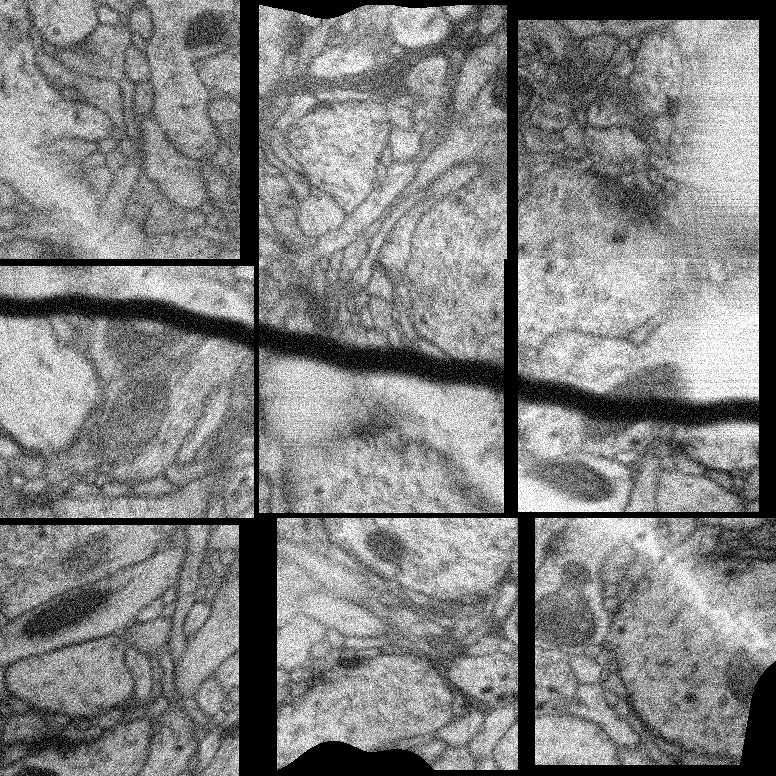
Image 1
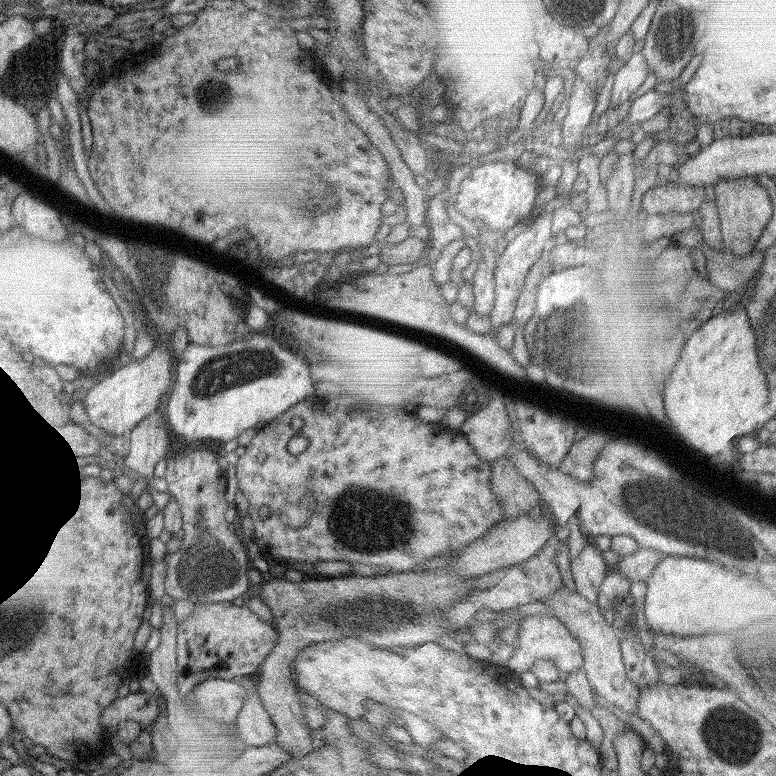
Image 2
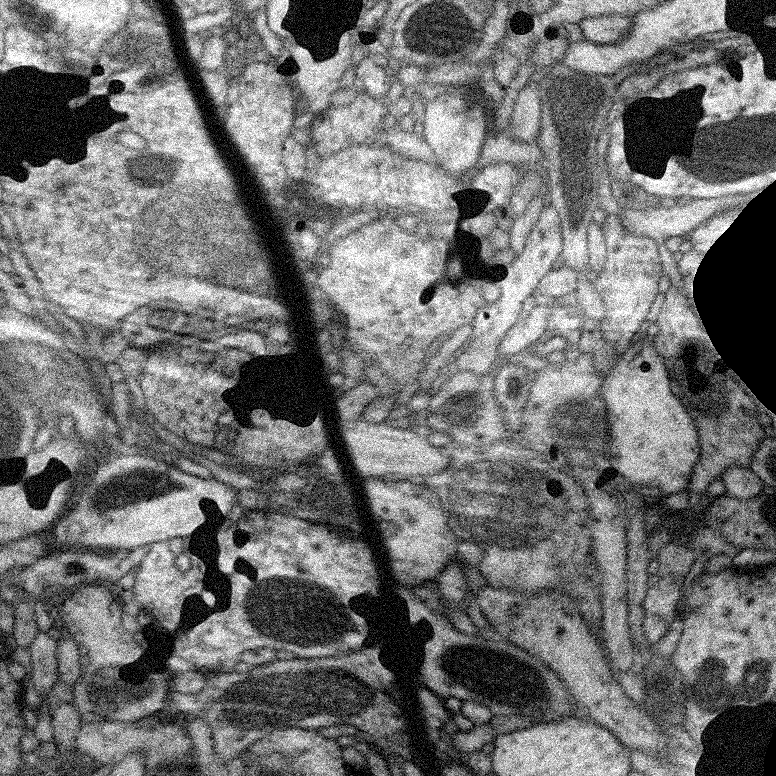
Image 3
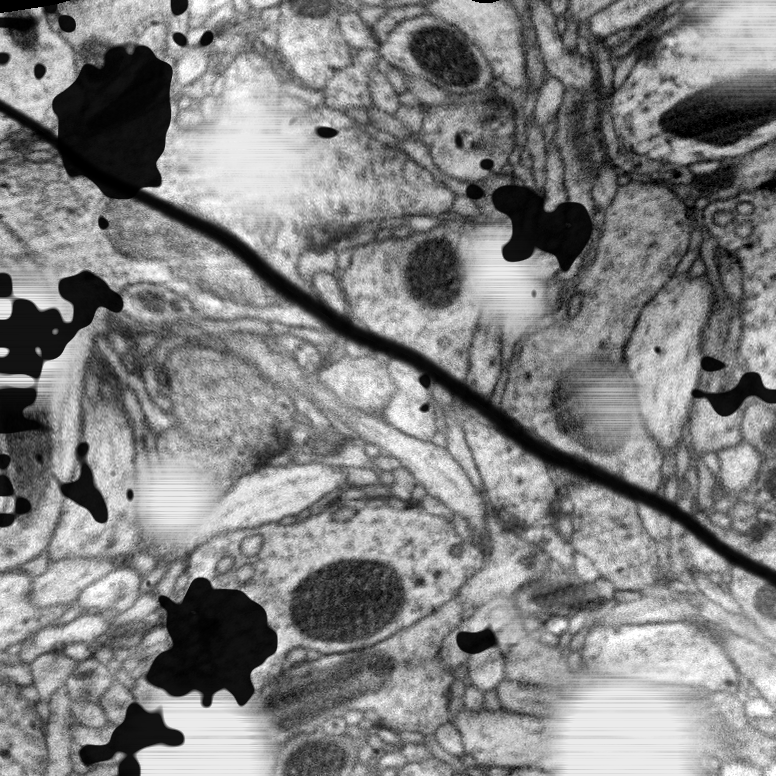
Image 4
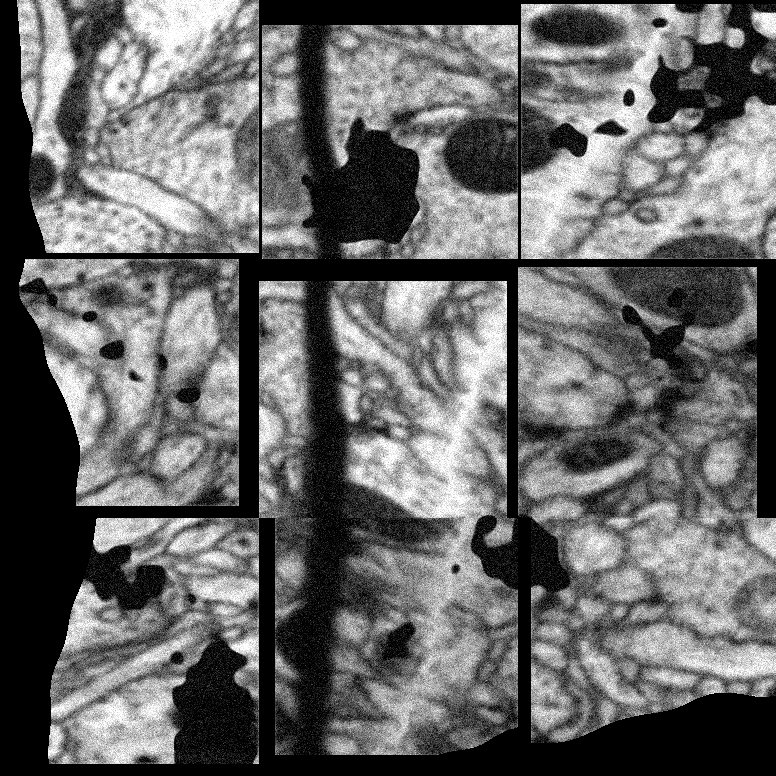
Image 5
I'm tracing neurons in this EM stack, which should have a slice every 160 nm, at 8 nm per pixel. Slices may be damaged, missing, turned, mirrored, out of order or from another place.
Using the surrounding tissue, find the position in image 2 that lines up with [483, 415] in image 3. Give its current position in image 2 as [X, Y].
[583, 348]

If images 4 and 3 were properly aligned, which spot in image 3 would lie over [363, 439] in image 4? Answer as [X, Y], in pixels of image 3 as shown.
[297, 455]

